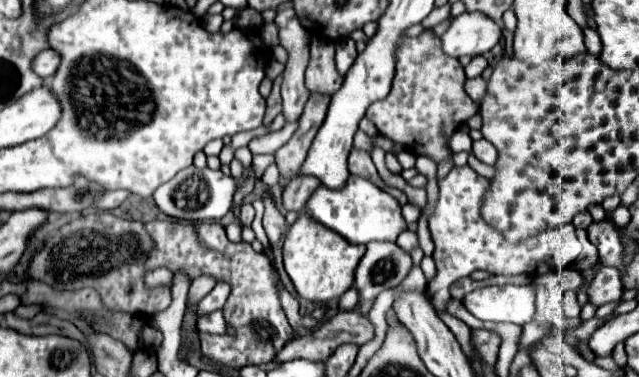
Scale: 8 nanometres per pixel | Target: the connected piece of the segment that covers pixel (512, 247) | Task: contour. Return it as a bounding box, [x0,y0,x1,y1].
[427,166,581,312]

